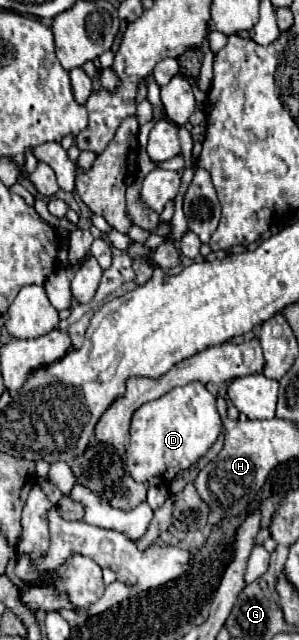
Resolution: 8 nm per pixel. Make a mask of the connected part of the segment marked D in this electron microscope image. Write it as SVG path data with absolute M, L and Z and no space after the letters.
M190 382L182 388L174 388L158 400L142 404L134 412L130 424L130 444L126 450L126 468L136 482L148 482L150 486L168 486L178 472L196 464L210 450L210 446L222 432L224 424L216 410L216 398L208 392L208 388L202 382Z

